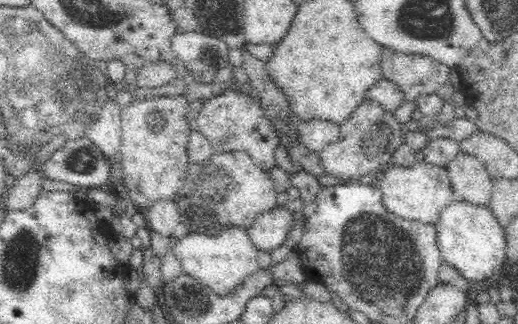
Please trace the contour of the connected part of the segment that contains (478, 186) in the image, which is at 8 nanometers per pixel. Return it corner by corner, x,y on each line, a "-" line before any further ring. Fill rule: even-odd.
459,151
447,163
455,201
485,205
491,199
492,178
485,162
473,153

